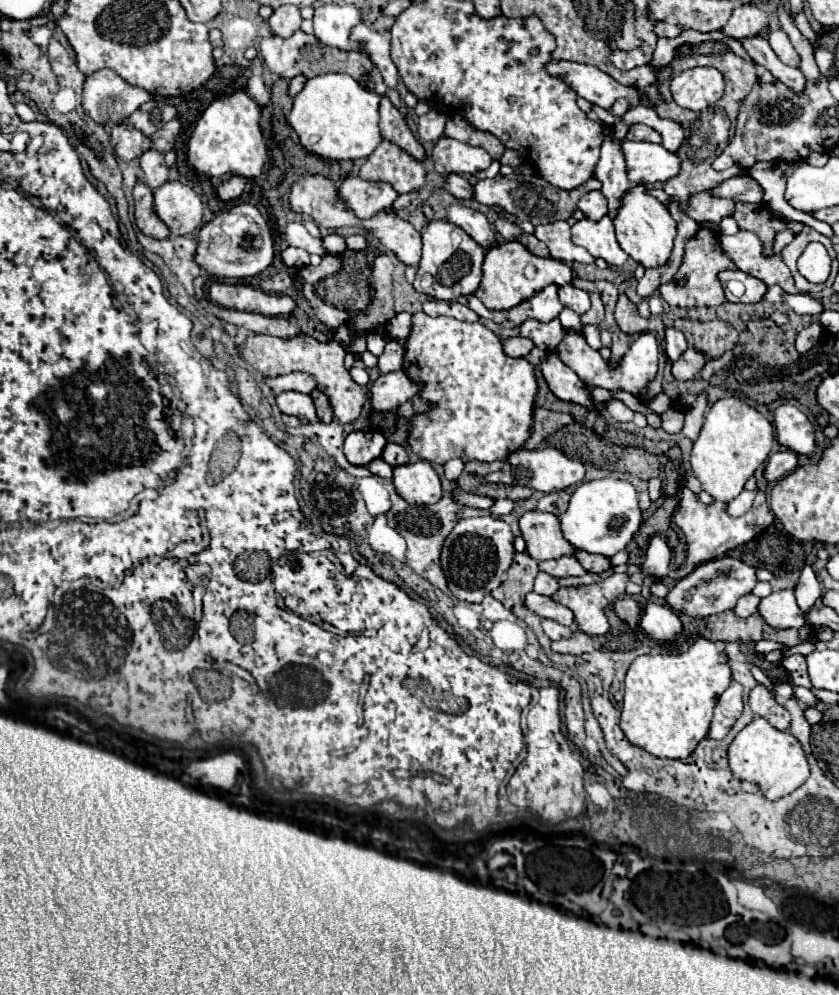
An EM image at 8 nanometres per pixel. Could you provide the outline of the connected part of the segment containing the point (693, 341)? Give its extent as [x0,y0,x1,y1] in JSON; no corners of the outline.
[674,319,738,357]

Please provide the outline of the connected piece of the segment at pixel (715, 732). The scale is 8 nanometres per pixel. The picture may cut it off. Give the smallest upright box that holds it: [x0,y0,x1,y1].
[708,681,744,739]

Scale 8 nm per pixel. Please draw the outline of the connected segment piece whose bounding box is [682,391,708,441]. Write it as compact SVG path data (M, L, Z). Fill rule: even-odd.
M702 391L702 393L698 393L698 399L696 399L696 403L694 403L694 409L686 415L684 429L682 429L682 433L684 433L686 437L690 437L692 441L694 441L694 439L698 437L698 433L700 433L706 407L708 407L708 393Z

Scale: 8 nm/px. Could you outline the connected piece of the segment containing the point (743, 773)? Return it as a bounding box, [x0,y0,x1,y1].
[728,717,810,801]

